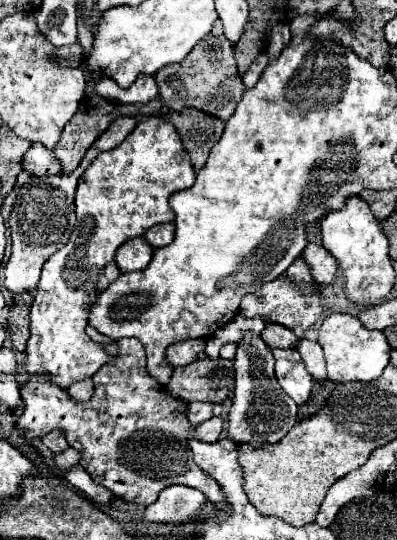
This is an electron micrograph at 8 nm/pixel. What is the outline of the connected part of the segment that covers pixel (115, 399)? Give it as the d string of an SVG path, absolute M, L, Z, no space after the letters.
M122 338L116 342L118 354L104 364L94 376L94 396L88 402L74 400L68 390L54 386L52 382L44 380L40 374L28 374L28 380L20 386L20 394L24 400L24 412L16 418L16 430L20 432L22 440L26 444L32 444L34 440L41 439L53 430L61 430L72 448L80 452L80 466L92 476L92 480L104 488L108 488L114 496L128 504L142 504L148 506L156 502L158 494L170 486L170 484L184 484L190 488L198 488L206 494L206 498L214 504L216 510L228 510L224 492L216 480L212 480L210 474L200 470L196 462L192 462L192 452L188 448L190 438L198 438L201 441L211 442L219 439L223 428L223 420L213 416L196 428L192 428L184 402L172 398L162 384L156 382L147 372L147 361L144 346L136 338Z

